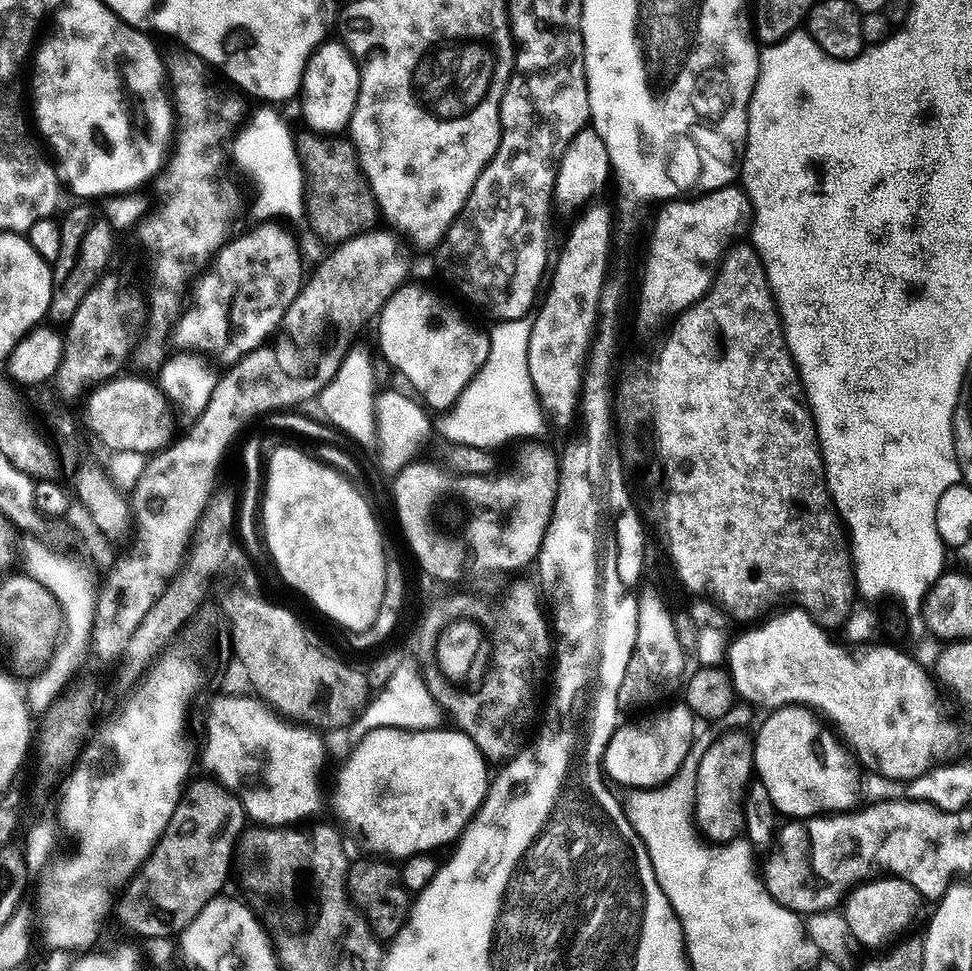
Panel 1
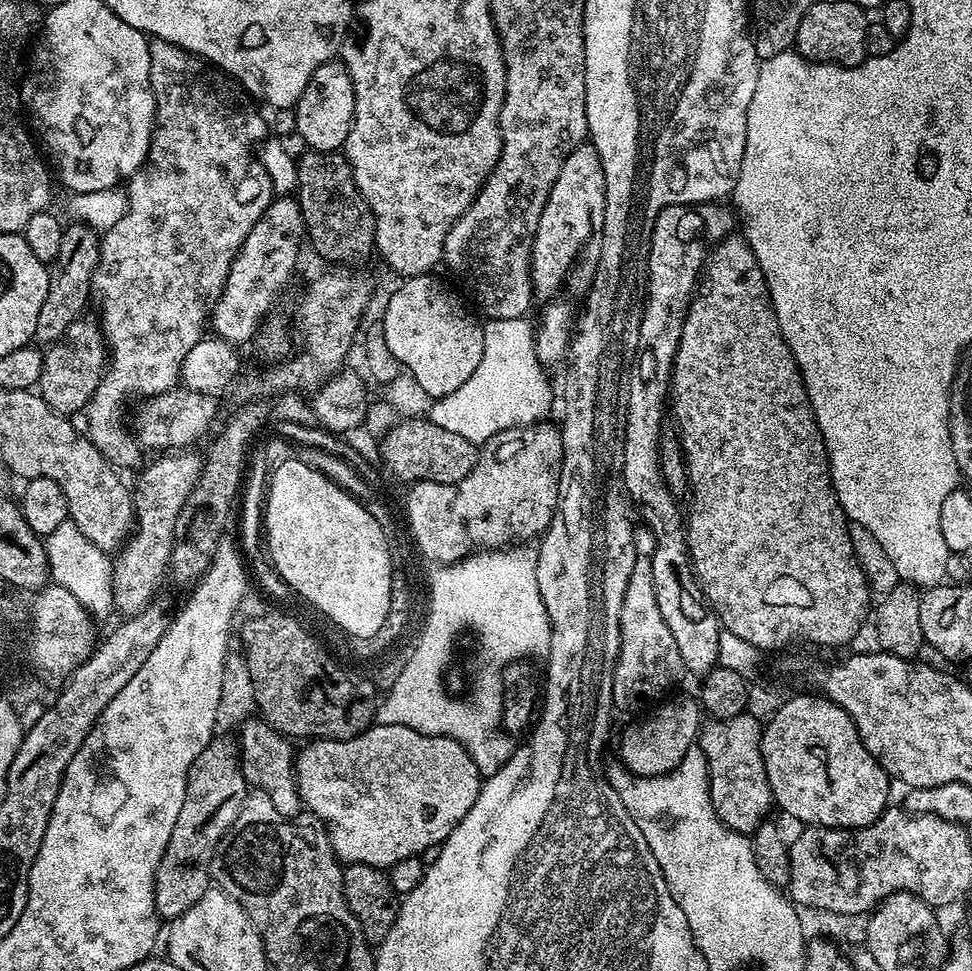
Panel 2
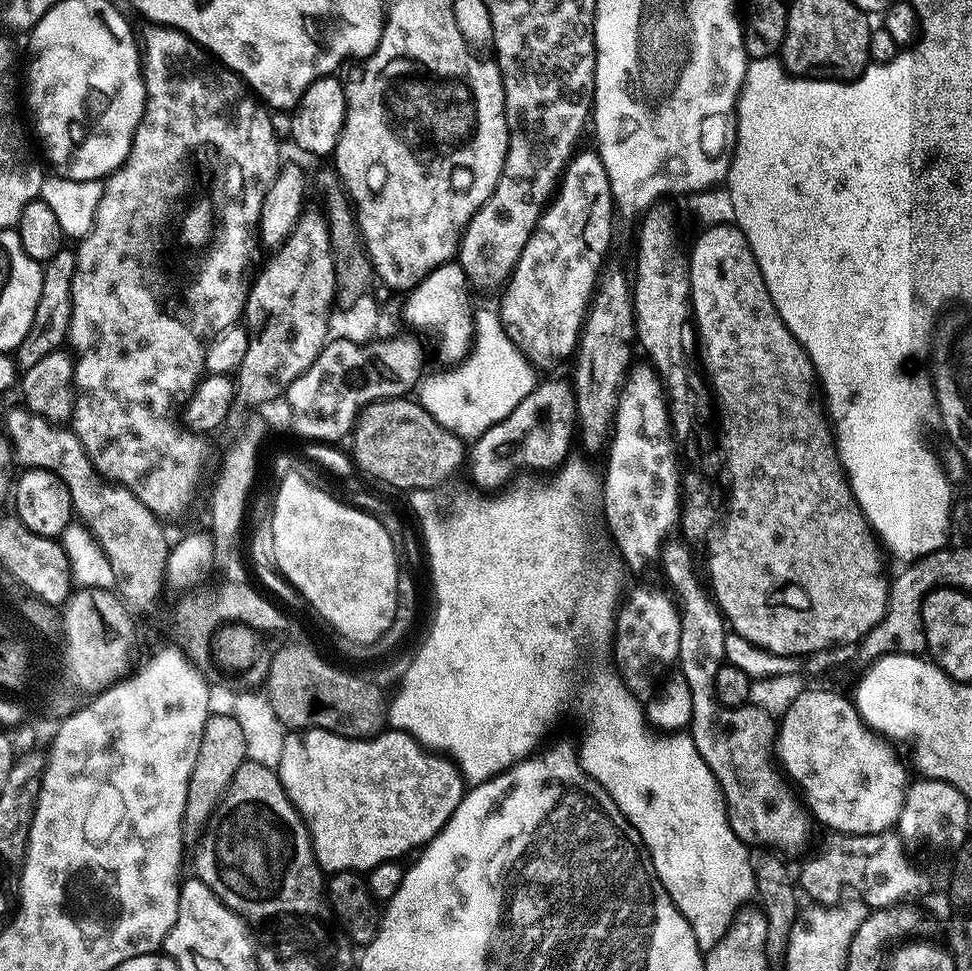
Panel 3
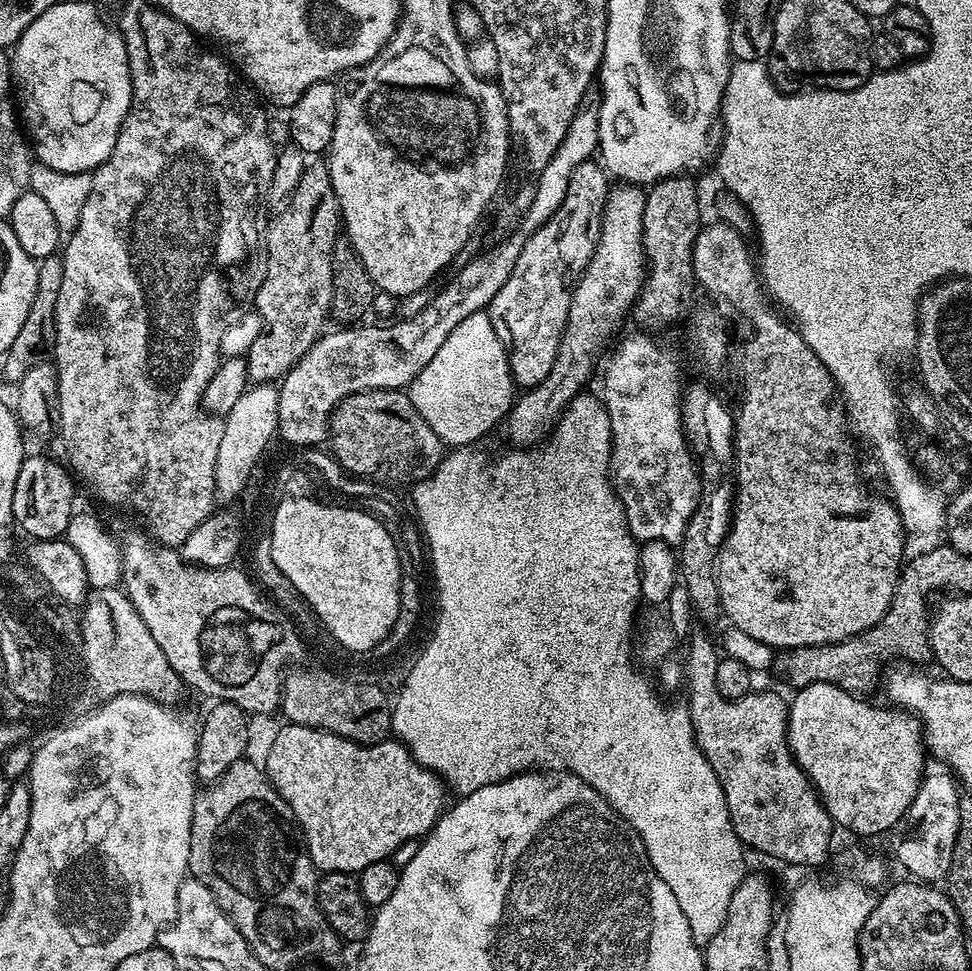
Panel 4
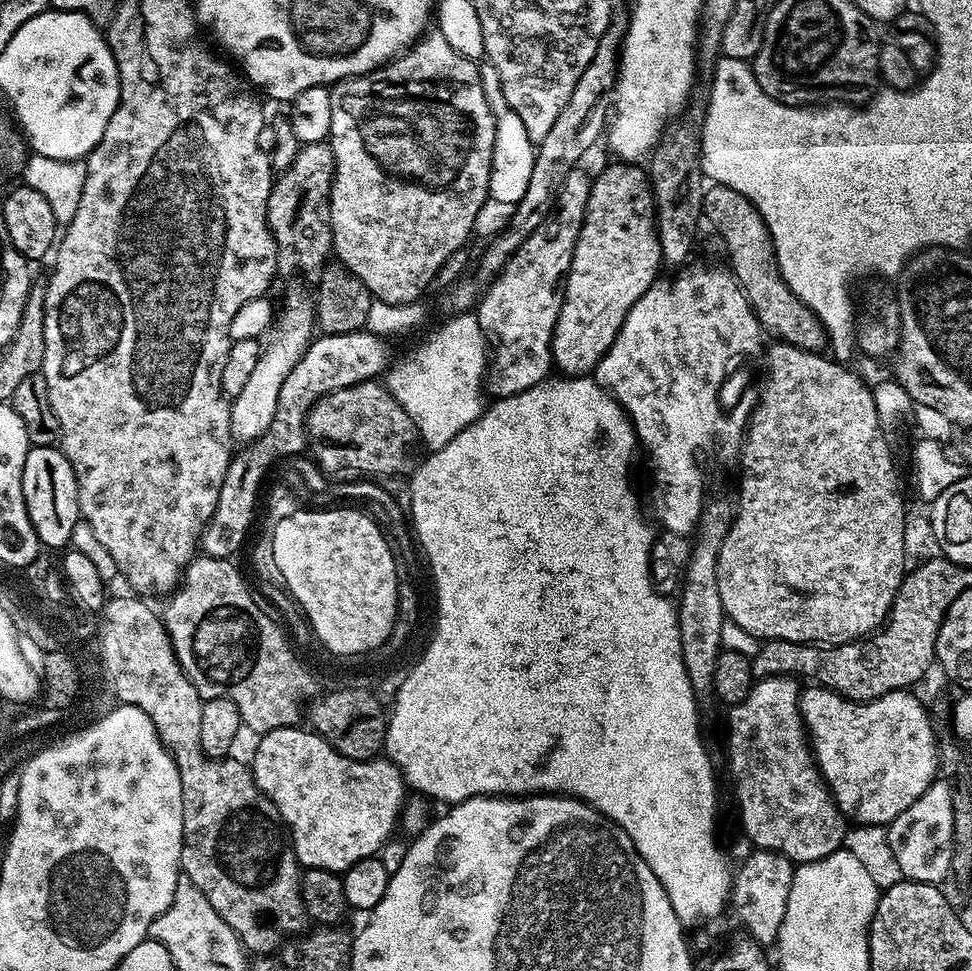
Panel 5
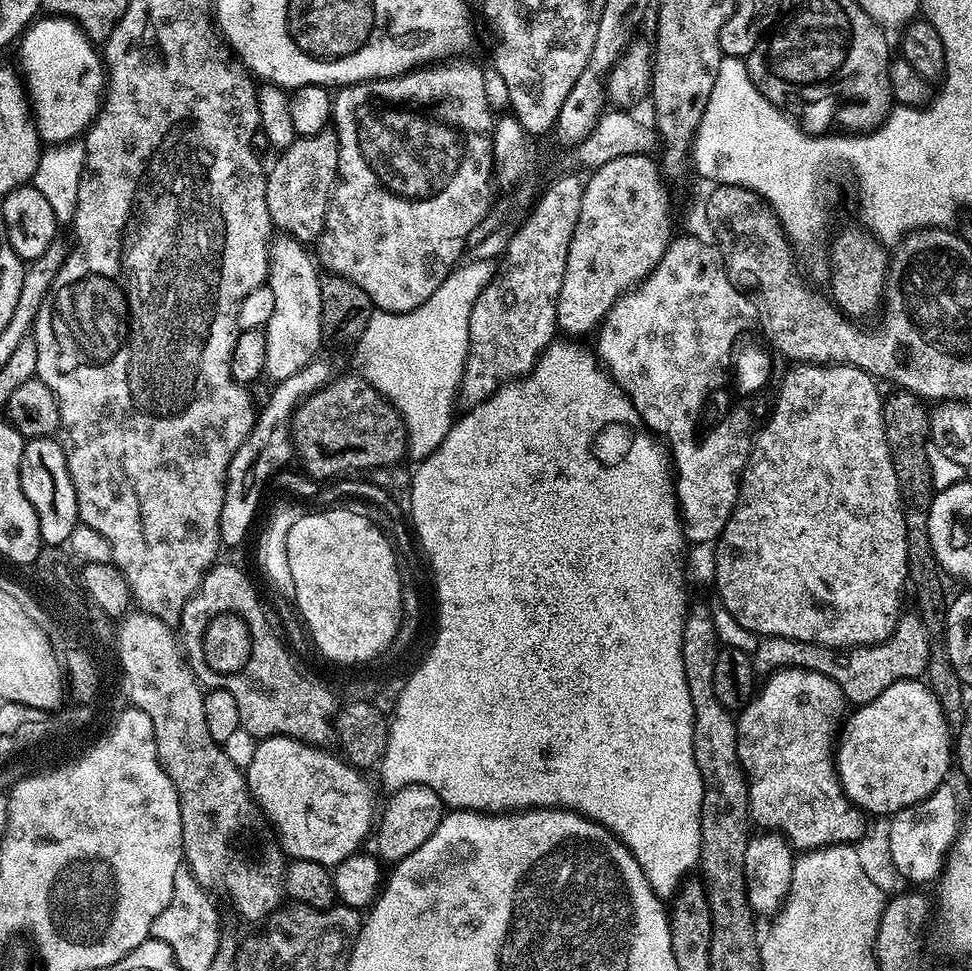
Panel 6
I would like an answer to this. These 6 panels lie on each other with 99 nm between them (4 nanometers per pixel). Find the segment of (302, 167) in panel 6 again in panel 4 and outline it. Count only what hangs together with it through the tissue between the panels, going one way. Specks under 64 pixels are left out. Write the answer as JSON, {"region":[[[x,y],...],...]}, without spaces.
{"region":[[[309,163],[298,186],[294,186],[290,198],[277,212],[280,213],[273,218],[272,225],[266,228],[266,267],[254,301],[254,311],[259,314],[264,329],[254,338],[254,346],[250,346],[246,357],[248,379],[252,384],[279,381],[325,331],[324,319],[329,319],[332,306],[332,252],[338,243],[336,235],[342,232],[340,203],[332,188],[327,163]]]}

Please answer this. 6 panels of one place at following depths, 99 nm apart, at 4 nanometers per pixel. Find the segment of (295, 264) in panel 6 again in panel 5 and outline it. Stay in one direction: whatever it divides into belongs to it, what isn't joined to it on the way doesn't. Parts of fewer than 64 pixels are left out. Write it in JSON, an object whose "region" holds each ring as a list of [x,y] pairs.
{"region":[[[304,292],[290,293],[284,300],[284,313],[281,316],[279,313],[275,321],[274,331],[271,333],[272,341],[263,345],[258,366],[254,366],[242,394],[238,394],[231,401],[232,434],[237,441],[251,442],[266,434],[270,422],[274,422],[274,410],[278,410],[278,393],[282,390],[282,382],[286,382],[286,374],[290,374],[290,370],[298,366],[302,354],[314,339],[316,327],[316,306],[313,297]]]}

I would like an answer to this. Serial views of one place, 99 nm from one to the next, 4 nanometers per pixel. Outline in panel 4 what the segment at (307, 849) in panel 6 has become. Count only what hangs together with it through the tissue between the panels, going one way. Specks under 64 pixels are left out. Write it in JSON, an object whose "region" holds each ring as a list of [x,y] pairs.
{"region":[[[285,723],[274,739],[264,768],[270,783],[290,806],[292,818],[308,847],[308,856],[321,873],[358,874],[370,866],[370,862],[395,857],[395,852],[407,840],[427,836],[446,808],[444,781],[428,768],[421,768],[408,747],[396,738],[387,738],[377,744],[356,744],[322,729]]]}

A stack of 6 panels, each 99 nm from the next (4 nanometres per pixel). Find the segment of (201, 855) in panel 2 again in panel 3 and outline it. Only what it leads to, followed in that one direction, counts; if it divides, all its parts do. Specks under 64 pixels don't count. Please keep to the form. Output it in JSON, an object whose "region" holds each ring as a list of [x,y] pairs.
{"region":[[[209,715],[202,730],[202,746],[198,746],[198,762],[190,774],[186,790],[186,810],[184,811],[185,837],[199,837],[208,826],[208,821],[216,813],[220,801],[232,785],[232,779],[238,774],[238,766],[246,759],[246,739],[242,727],[229,716]]]}

